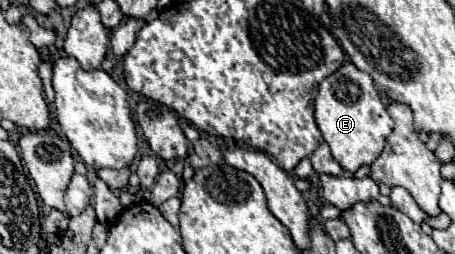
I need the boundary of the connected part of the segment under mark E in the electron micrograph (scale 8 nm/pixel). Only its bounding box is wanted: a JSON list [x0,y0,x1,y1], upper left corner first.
[314,61,392,173]

